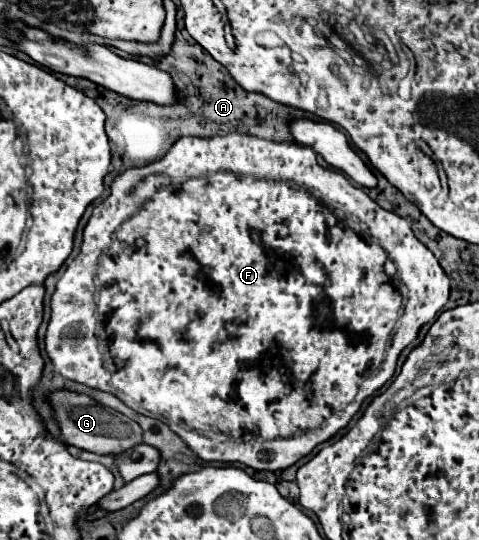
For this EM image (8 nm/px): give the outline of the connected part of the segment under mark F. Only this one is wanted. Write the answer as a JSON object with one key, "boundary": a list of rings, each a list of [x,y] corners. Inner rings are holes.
{"boundary":[[[237,133],[217,135],[211,139],[181,137],[163,159],[117,175],[111,183],[111,195],[93,209],[83,231],[81,253],[73,263],[69,263],[51,297],[53,315],[47,327],[45,349],[63,377],[113,393],[137,413],[165,421],[201,459],[243,463],[255,471],[283,471],[343,429],[359,411],[361,401],[391,379],[399,353],[417,337],[421,325],[437,317],[449,299],[449,289],[449,277],[437,263],[435,255],[413,235],[409,223],[403,217],[381,209],[363,193],[363,189],[345,179],[343,173],[321,167],[311,147],[273,143]],[[155,173],[169,177],[169,185],[159,187],[147,199],[143,197],[145,189],[139,189],[139,183]]]}

